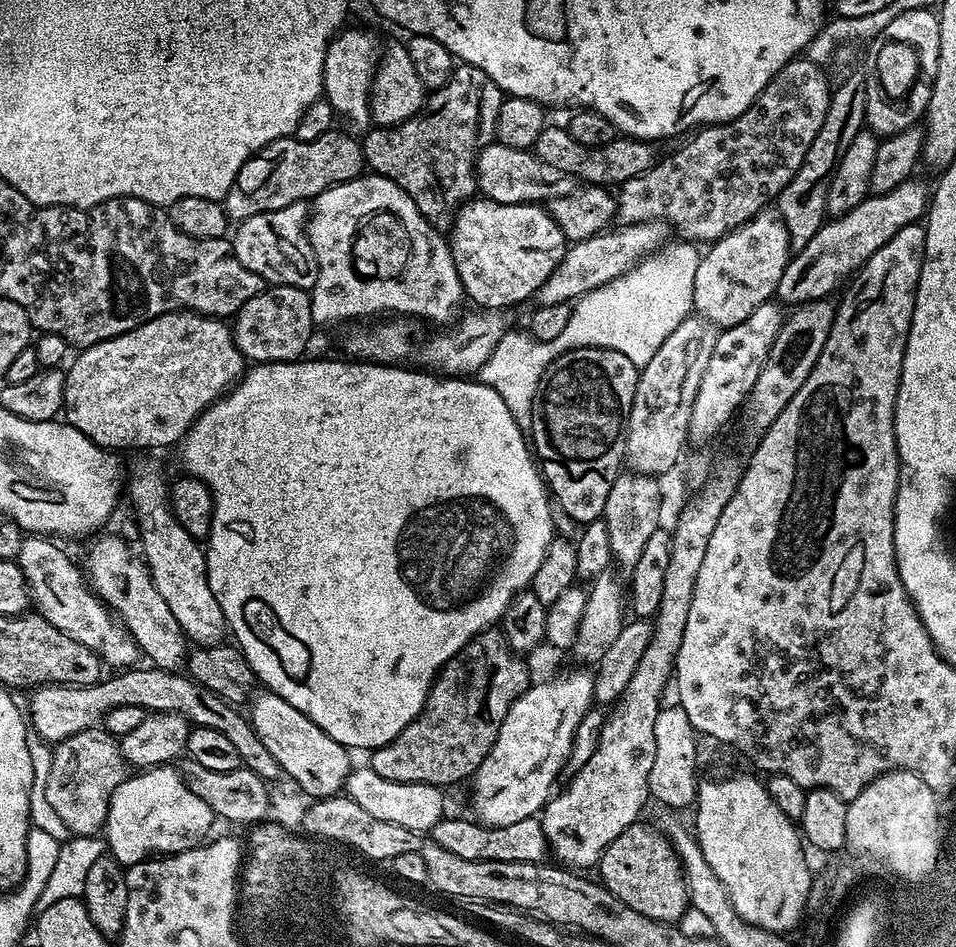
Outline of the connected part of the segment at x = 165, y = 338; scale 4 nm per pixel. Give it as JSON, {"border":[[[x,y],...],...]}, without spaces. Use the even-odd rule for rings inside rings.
{"border":[[[183,310],[147,320],[126,334],[83,349],[77,356],[80,357],[66,368],[62,416],[66,423],[82,430],[86,438],[105,450],[179,445],[193,422],[246,371],[244,355],[234,342],[231,327],[223,319]]]}

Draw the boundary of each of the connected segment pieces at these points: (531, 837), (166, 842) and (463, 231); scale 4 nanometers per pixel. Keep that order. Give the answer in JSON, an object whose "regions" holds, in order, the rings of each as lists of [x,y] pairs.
{"regions":[[[[536,816],[522,818],[522,822],[513,822],[511,826],[498,826],[488,828],[485,824],[475,819],[451,820],[445,818],[432,827],[431,839],[453,851],[464,859],[476,860],[505,860],[506,862],[543,861],[549,855],[548,839],[544,837],[544,831]]],[[[157,766],[129,775],[114,790],[102,836],[113,858],[119,864],[131,866],[155,856],[197,847],[209,835],[212,820],[214,813],[210,806],[188,788],[188,781],[175,767]]],[[[473,198],[460,205],[452,222],[450,229],[450,247],[452,257],[454,258],[454,266],[458,270],[458,278],[464,287],[465,297],[469,301],[473,300],[473,305],[479,306],[484,310],[505,310],[504,308],[512,308],[515,304],[520,304],[523,300],[531,301],[536,295],[536,291],[542,286],[542,282],[546,282],[546,278],[550,278],[550,274],[556,268],[557,264],[562,262],[564,250],[566,247],[566,239],[559,228],[557,222],[548,212],[547,207],[535,204],[503,204],[502,202],[494,202],[493,200],[485,200],[483,198]]]]}

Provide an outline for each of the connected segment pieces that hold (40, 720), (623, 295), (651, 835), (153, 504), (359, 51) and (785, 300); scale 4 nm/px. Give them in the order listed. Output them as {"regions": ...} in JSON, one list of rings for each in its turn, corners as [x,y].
{"regions":[[[[155,666],[143,667],[112,674],[112,677],[108,676],[88,687],[68,687],[65,684],[46,684],[37,687],[31,693],[33,696],[28,708],[26,704],[31,731],[40,735],[48,744],[55,746],[61,740],[66,740],[80,731],[97,727],[107,713],[123,704],[139,706],[149,713],[176,712],[184,717],[189,725],[218,730],[221,734],[226,734],[226,738],[230,738],[231,744],[238,749],[241,765],[261,776],[264,781],[272,782],[275,776],[281,775],[278,762],[272,757],[270,750],[262,746],[262,738],[258,738],[258,734],[252,728],[251,719],[244,717],[243,720],[240,717],[241,709],[237,705],[226,703],[221,696],[214,694],[187,674],[162,670]]],[[[692,242],[669,243],[635,264],[626,274],[581,296],[572,304],[566,330],[562,330],[562,334],[547,345],[548,352],[516,352],[515,334],[512,330],[505,331],[490,358],[482,362],[478,373],[480,383],[498,390],[510,414],[514,414],[514,422],[528,430],[532,427],[532,404],[540,389],[540,379],[563,352],[572,348],[605,348],[626,354],[626,358],[637,366],[650,362],[658,346],[674,334],[674,329],[687,316],[693,315],[694,273],[698,271],[702,255],[701,249],[696,248],[699,247]]],[[[644,822],[622,830],[622,834],[606,846],[600,855],[598,871],[605,888],[626,902],[626,906],[638,910],[638,914],[646,914],[646,918],[654,918],[663,924],[676,924],[690,906],[688,887],[676,851],[663,831],[655,832]]],[[[140,464],[132,472],[132,481],[126,484],[126,500],[132,503],[136,511],[136,524],[140,527],[140,544],[144,547],[142,559],[148,565],[148,573],[162,598],[166,598],[166,606],[170,606],[174,618],[178,618],[178,626],[182,626],[184,635],[196,646],[207,646],[221,643],[226,636],[226,625],[222,606],[218,606],[218,598],[214,598],[214,590],[208,585],[206,558],[201,541],[196,540],[186,530],[182,530],[182,522],[174,518],[168,502],[169,481],[152,464]]],[[[345,27],[336,33],[336,37],[328,42],[326,62],[324,63],[323,99],[330,102],[342,121],[343,127],[352,134],[363,134],[372,124],[370,114],[370,94],[372,93],[372,79],[376,73],[376,66],[382,55],[381,41],[376,41],[372,32],[364,28]]],[[[916,179],[903,180],[889,192],[869,194],[846,214],[825,222],[806,246],[795,249],[782,274],[782,282],[778,282],[775,299],[784,306],[799,306],[817,298],[831,297],[831,292],[841,287],[840,280],[847,281],[863,268],[879,248],[886,246],[886,242],[902,230],[902,226],[915,224],[925,215],[930,203],[930,188]]]]}

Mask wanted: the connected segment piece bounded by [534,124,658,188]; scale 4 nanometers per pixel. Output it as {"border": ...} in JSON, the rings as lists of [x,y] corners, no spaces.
{"border":[[[548,124],[545,125],[542,134],[538,134],[538,142],[534,151],[541,162],[557,167],[563,173],[576,178],[577,181],[587,185],[610,188],[619,186],[630,178],[644,173],[646,169],[652,168],[658,158],[654,148],[655,145],[647,140],[625,136],[617,136],[604,147],[588,147],[575,141],[565,127]]]}

